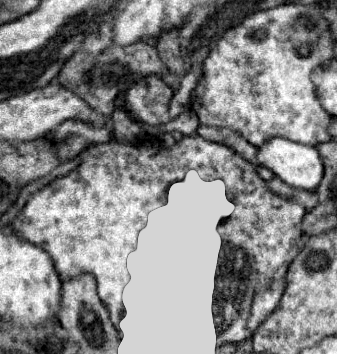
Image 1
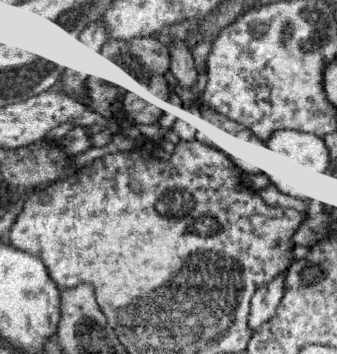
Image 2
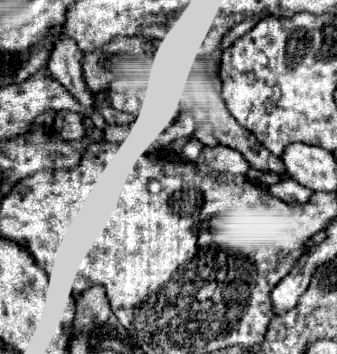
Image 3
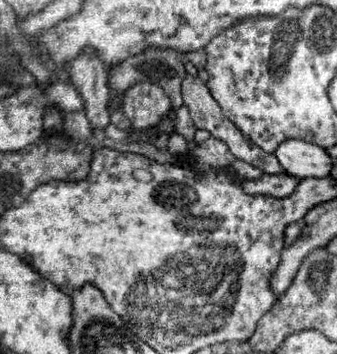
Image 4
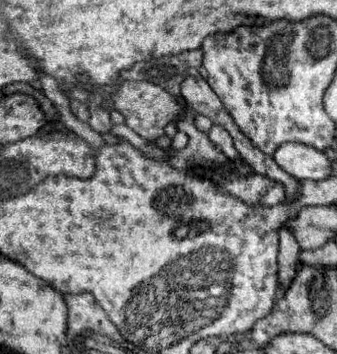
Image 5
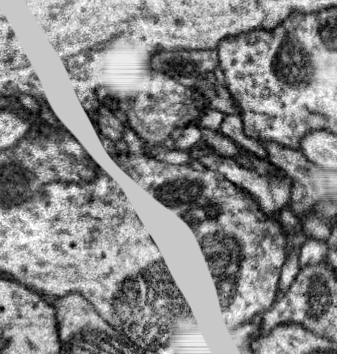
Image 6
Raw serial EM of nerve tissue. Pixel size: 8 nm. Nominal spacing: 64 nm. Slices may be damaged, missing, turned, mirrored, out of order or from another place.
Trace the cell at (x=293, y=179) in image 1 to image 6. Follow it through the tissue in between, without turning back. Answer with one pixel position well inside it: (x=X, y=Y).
(x=331, y=152)

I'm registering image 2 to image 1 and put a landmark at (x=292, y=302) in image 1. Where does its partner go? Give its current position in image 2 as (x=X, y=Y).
(x=288, y=313)

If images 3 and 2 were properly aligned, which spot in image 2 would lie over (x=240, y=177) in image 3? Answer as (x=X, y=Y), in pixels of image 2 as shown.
(x=223, y=178)

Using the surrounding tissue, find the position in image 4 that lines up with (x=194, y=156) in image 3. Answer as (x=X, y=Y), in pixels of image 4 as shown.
(x=181, y=150)

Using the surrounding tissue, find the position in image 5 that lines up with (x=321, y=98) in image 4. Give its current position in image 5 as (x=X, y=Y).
(x=312, y=102)

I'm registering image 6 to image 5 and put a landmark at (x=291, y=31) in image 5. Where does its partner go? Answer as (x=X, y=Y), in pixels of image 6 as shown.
(x=304, y=22)

